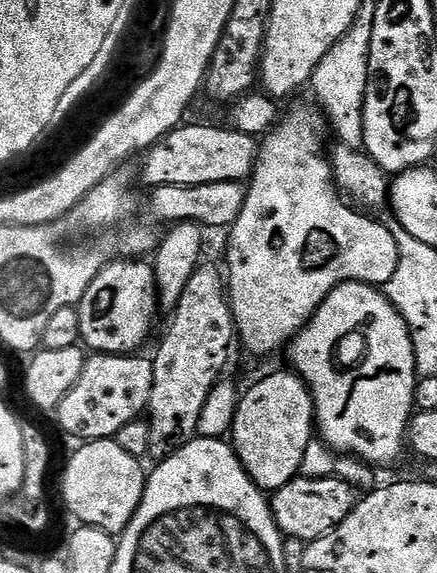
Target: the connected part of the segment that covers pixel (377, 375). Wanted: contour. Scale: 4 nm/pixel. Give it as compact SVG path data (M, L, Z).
M350 280L348 284L341 284L335 290L331 290L331 294L327 294L325 301L317 307L316 314L307 322L307 326L303 326L303 330L289 341L288 352L288 367L305 381L305 387L313 395L315 428L320 439L324 440L330 449L334 448L337 452L350 452L351 455L358 456L359 459L366 460L369 464L393 464L400 458L401 451L406 451L407 448L409 421L415 415L413 399L415 398L415 386L419 377L415 366L413 343L407 330L407 322L403 322L399 310L395 310L395 306L385 297L384 291L380 287Z

